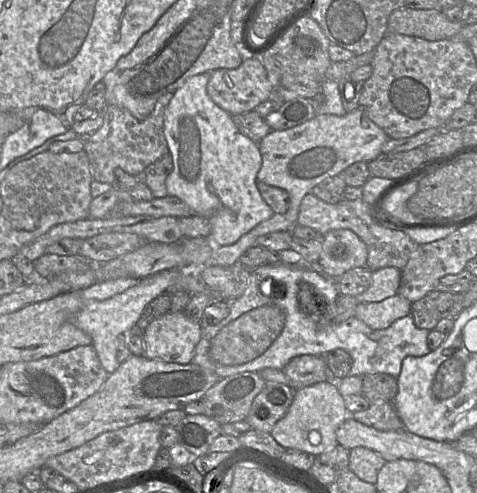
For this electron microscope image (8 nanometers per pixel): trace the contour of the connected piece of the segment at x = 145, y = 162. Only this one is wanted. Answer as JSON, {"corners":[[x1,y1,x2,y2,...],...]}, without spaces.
{"corners":[[173,93,161,96,150,115,144,120,136,119,128,110,107,105,103,112,103,124,93,134,86,137,84,150,88,156,92,179,100,183,111,184,117,168,134,177,142,177,150,164,168,154,164,136,164,114]]}

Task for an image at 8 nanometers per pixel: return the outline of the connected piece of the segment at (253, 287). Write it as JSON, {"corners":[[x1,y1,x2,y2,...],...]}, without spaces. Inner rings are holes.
{"corners":[[285,263,248,270,248,285,242,295,234,301,226,301,228,316,216,325,201,327,201,338,192,359,192,363,214,372,219,379,242,372,259,372,264,368,283,370,296,356,324,356,338,348,346,350,352,358,348,376,385,373,397,378,405,357,421,357,431,352,427,345,429,331,417,328,411,315,396,320,386,329,374,330,356,317,336,324,326,322,324,314,302,314,297,303,299,282,311,284,315,288,315,299,319,300,319,294,326,305,334,303,340,295,337,279,322,272],[281,290,284,291,282,297,270,295]]}

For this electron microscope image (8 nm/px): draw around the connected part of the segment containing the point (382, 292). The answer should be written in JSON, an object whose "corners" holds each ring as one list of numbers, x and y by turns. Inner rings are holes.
{"corners":[[384,267,373,271,370,286,355,296,359,303,380,302,398,293,401,270,395,267]]}

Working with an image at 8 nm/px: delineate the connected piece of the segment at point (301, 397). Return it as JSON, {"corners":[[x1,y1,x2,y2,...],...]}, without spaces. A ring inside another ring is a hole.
{"corners":[[326,380,295,390,287,413,274,425,270,434,285,449,297,449,315,457,334,448,336,430,350,416,344,397,333,380]]}

